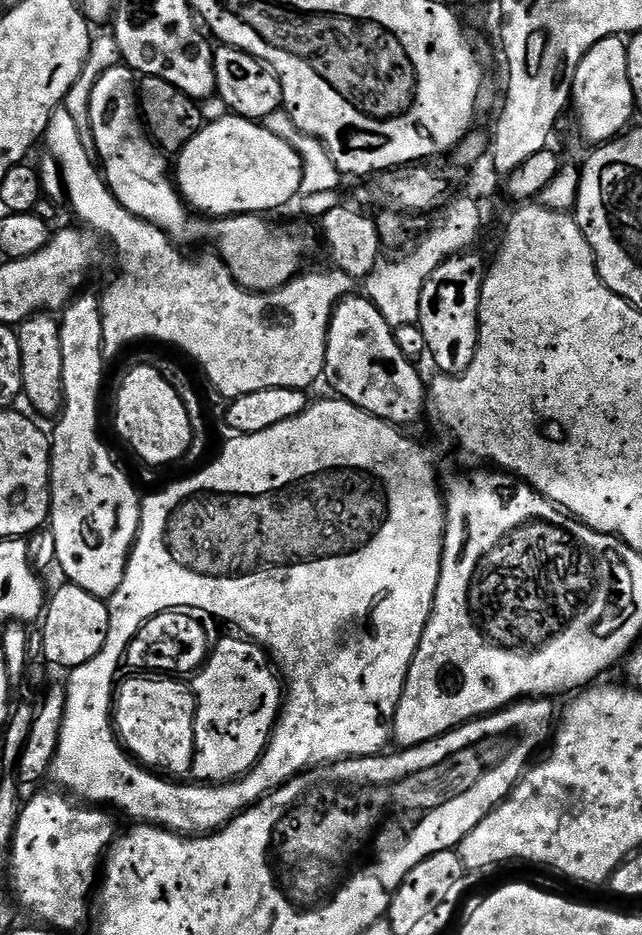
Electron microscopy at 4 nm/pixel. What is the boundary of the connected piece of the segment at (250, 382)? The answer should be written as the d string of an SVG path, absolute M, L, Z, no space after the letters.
M62 106L52 112L42 144L43 147L48 147L47 153L58 162L64 179L67 203L72 203L77 218L81 220L77 221L91 229L97 237L109 236L116 247L116 256L120 259L120 273L113 278L112 285L102 292L100 302L105 357L112 358L115 352L122 351L135 340L161 340L164 344L173 344L200 363L200 368L208 375L209 382L222 395L228 396L229 401L246 394L254 394L254 390L308 390L316 379L319 381L323 377L332 311L340 305L341 300L357 291L356 278L339 270L305 271L276 292L249 292L232 277L230 270L215 251L208 250L205 256L183 256L180 253L181 245L174 242L161 228L123 208L116 200L116 195L108 189L108 182L104 179L104 173L98 167L93 153L86 146L86 142L82 142L80 127L70 112Z

